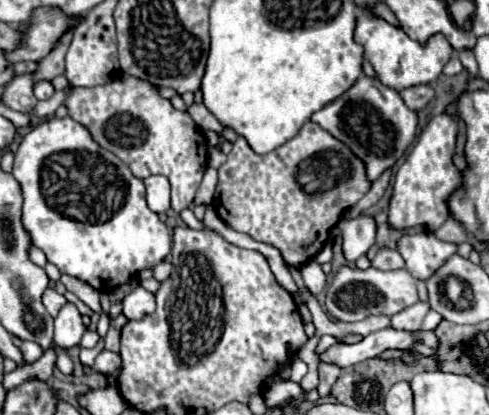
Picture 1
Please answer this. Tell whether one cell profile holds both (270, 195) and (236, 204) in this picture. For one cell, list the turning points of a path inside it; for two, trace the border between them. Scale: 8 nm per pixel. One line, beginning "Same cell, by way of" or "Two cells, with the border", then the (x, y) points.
Same cell, by way of (255, 207)

